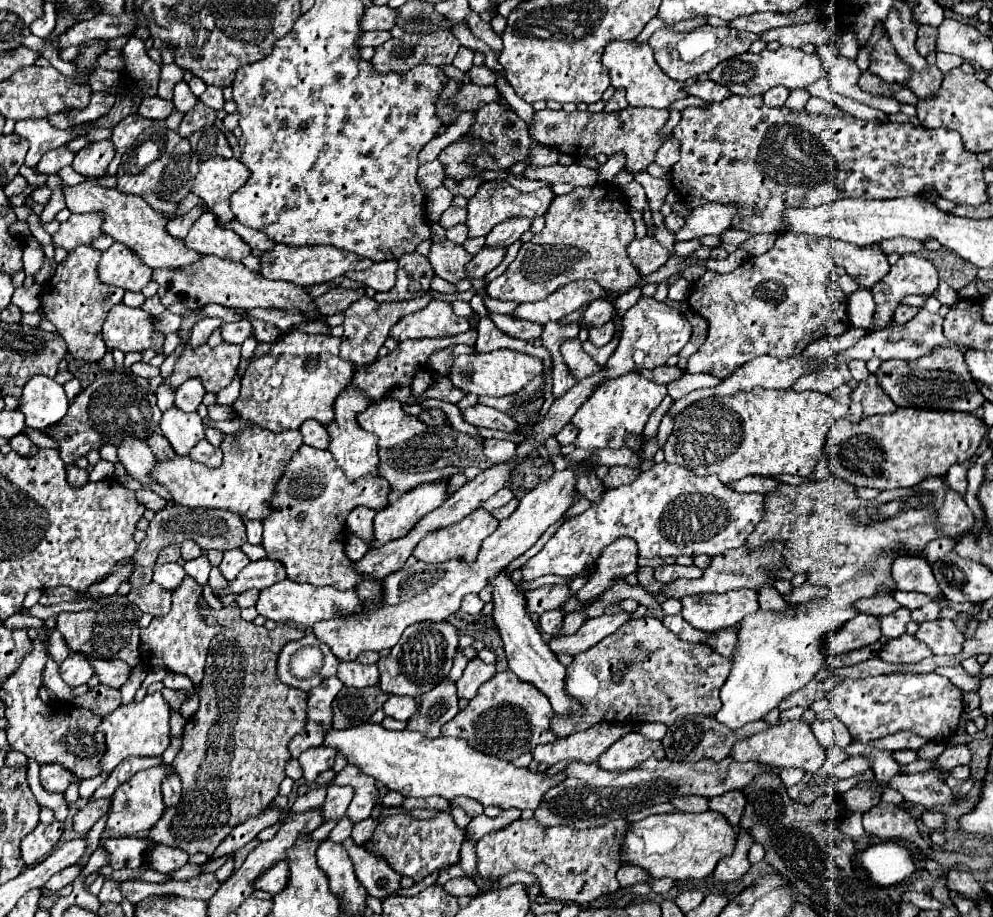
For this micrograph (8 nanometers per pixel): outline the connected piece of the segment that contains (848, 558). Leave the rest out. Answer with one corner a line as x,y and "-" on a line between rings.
829,476
827,480
817,480
811,484
789,486
781,484
775,492
765,496
765,518
755,526
751,536
747,538
749,548
757,548
767,540
783,540
787,544
785,560
787,568
793,574
805,574
809,584
829,586
829,584
845,584
855,576
863,576
871,572
867,564
885,552
887,548
895,548
895,544
907,544
907,548
925,548
935,538
955,538
957,534
967,532
975,524
975,518
965,504
963,496
955,492
943,478
927,478
911,488
885,490
873,500
861,500
855,494
855,488
843,478

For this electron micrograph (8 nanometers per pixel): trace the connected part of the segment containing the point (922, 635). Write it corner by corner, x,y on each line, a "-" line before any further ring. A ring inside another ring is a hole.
927,620
919,624
915,636
923,640
933,654
959,654
965,636
955,628
953,620

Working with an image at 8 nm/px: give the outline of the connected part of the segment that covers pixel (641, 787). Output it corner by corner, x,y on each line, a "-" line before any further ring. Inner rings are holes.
731,756
721,762
715,760
699,760
695,764
683,764
673,760
655,760
649,758
643,764
625,770
625,772
609,772
599,768
599,764
569,764
563,774
567,776
559,786
551,788
547,796
543,796
543,804
535,810
535,820
543,826
567,824
571,828
595,828
599,824
607,824
607,820
615,820
627,816
629,812
639,812
643,808
651,808
655,804
671,802
675,796
721,796
729,790
741,790
747,784
755,782
759,772
775,772
781,768
763,766
757,762
737,762

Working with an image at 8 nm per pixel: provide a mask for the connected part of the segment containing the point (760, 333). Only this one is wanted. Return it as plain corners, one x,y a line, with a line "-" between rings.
785,234
779,236
775,246
763,256
747,258
739,268
729,274
717,274
707,270
689,292
689,304
695,308
709,324
709,334
703,346
689,358
687,372
697,374
705,372
717,378
727,378
735,368
753,360
761,354
771,354
777,358
795,356
805,350
807,344
823,336
839,336
849,330
847,318
847,296
841,286
829,278
835,262
831,256
831,240
815,238
803,234

